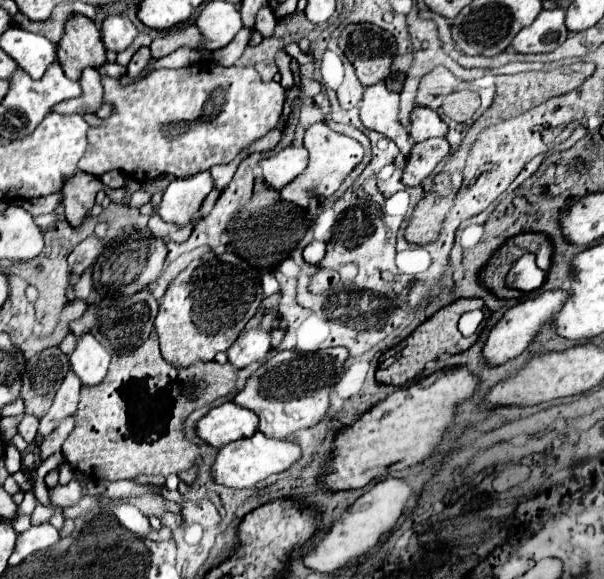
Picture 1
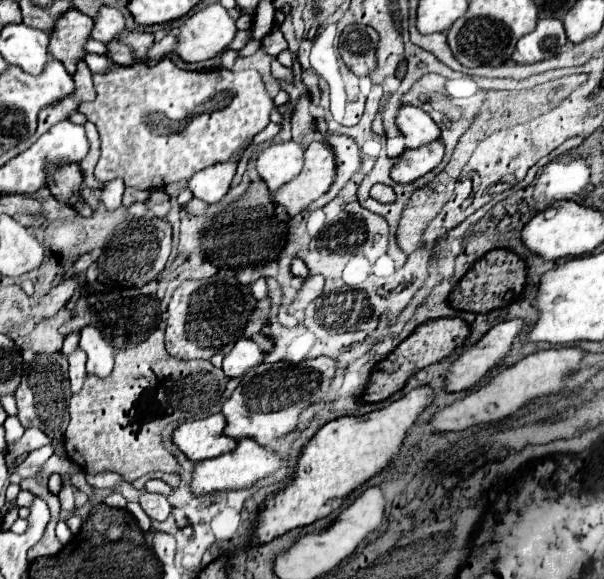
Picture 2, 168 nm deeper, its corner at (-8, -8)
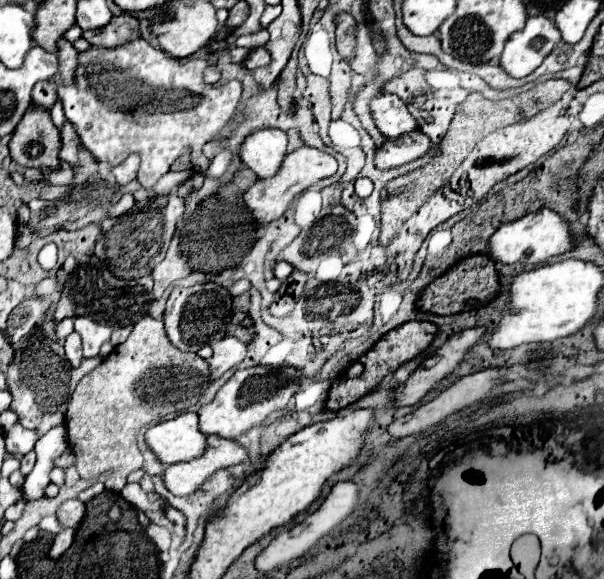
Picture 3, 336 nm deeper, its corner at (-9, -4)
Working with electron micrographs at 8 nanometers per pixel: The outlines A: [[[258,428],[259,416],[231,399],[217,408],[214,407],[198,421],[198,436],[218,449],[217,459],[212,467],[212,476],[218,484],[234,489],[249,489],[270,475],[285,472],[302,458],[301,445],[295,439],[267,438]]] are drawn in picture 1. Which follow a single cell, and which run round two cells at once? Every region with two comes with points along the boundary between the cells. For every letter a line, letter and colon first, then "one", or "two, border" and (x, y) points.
A: two, border (258, 431), (249, 437), (230, 441), (218, 449)

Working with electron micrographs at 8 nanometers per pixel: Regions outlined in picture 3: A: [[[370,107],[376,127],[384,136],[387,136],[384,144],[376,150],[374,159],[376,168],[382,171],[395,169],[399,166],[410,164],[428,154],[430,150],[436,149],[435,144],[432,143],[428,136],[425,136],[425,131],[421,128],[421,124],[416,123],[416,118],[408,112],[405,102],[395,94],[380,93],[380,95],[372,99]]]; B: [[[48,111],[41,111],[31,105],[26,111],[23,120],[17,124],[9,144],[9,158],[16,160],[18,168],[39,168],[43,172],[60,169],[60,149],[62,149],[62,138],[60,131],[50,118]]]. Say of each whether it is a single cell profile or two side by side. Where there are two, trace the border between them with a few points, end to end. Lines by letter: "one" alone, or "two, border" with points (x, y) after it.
A: two, border (420, 128), (403, 134), (387, 139)
B: one

